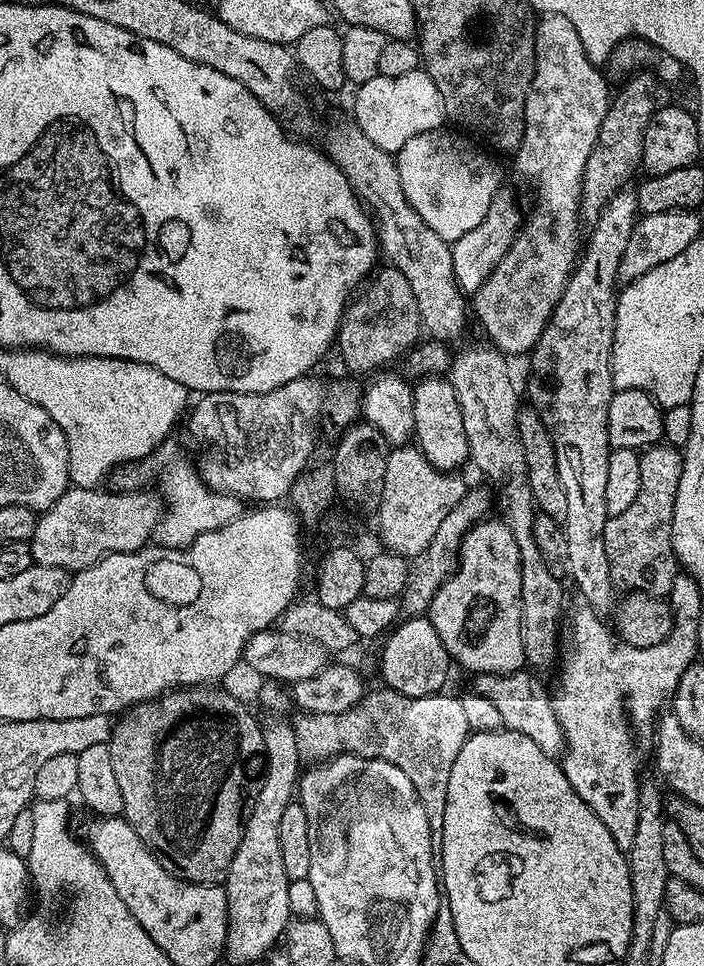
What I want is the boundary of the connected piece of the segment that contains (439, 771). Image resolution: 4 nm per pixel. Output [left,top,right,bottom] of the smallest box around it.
[294,687,470,834]

